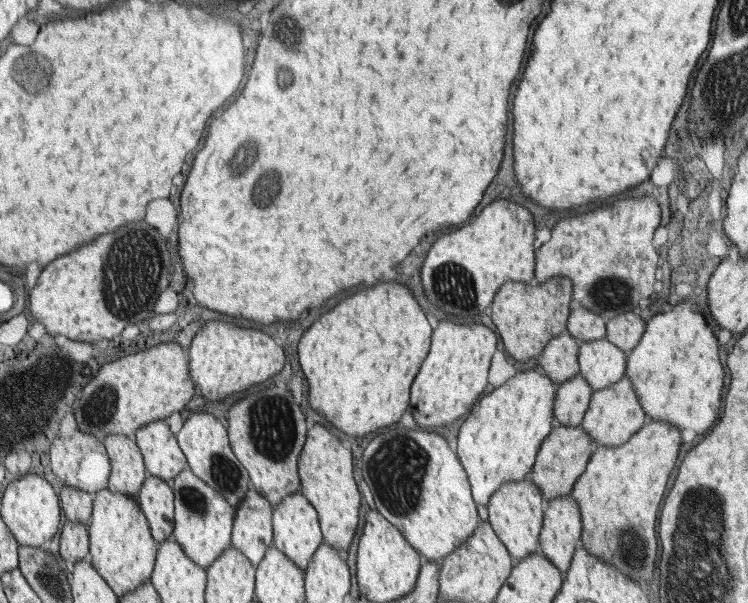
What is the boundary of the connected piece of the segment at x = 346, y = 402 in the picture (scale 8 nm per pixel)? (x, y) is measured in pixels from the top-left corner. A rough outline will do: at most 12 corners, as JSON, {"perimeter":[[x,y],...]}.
{"perimeter":[[380,282],[298,344],[311,407],[354,437],[399,422],[431,350]]}

